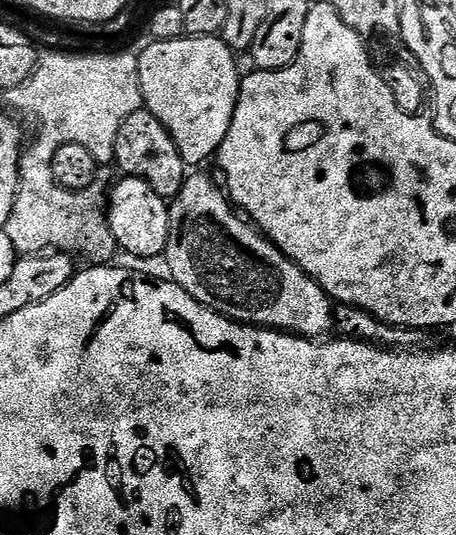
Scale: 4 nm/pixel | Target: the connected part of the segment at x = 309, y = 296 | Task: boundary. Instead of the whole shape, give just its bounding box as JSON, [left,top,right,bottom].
[162,171,334,339]

